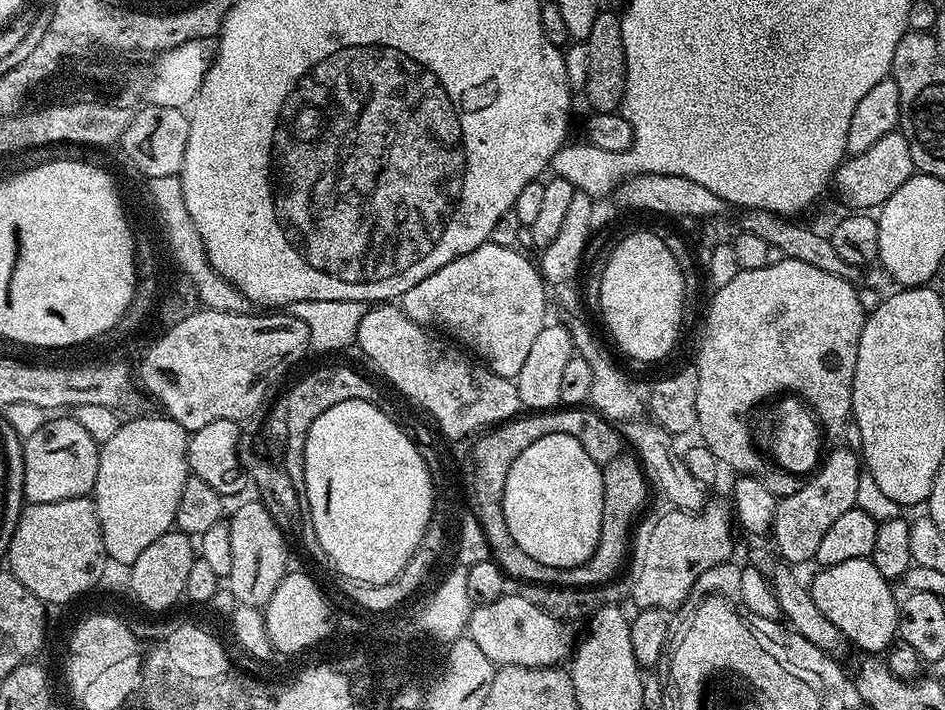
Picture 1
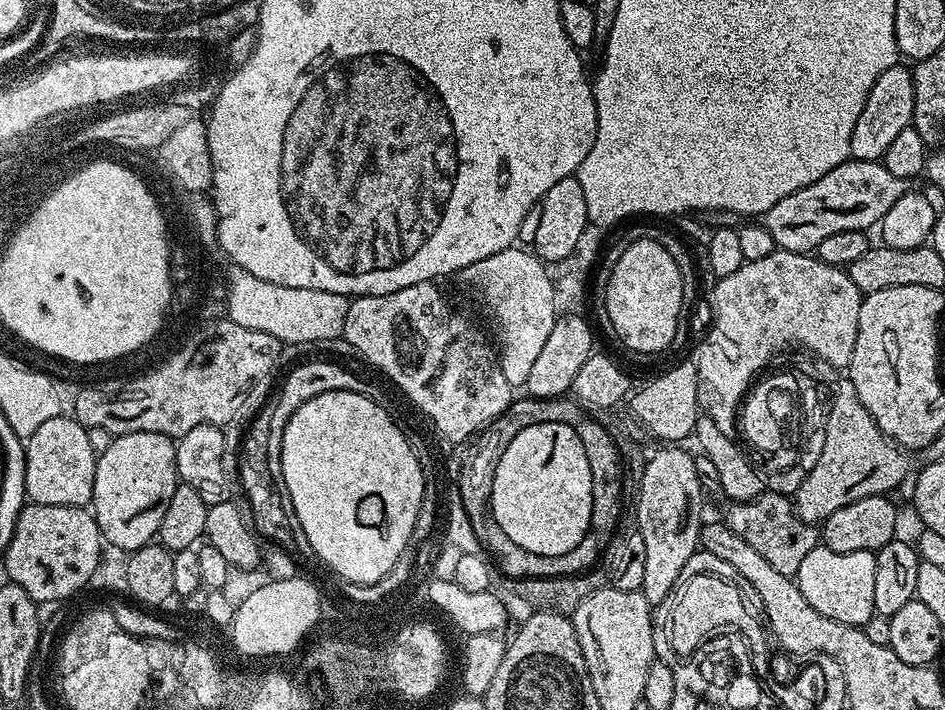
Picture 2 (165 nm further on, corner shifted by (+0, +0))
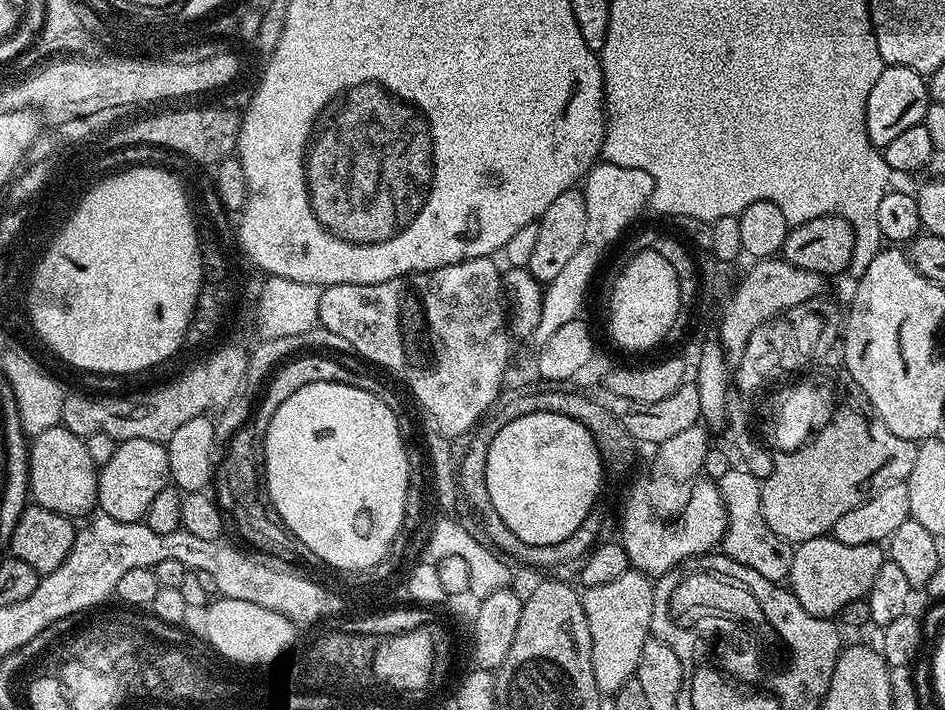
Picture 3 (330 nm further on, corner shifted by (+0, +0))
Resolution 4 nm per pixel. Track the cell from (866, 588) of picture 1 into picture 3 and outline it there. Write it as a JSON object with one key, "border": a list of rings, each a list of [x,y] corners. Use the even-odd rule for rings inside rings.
{"border":[[[831,535],[819,536],[795,545],[787,583],[810,614],[832,618],[840,613],[846,602],[867,597],[870,586],[874,586],[874,574],[878,574],[878,566],[882,566],[885,559],[885,549],[879,544],[846,546]]]}

